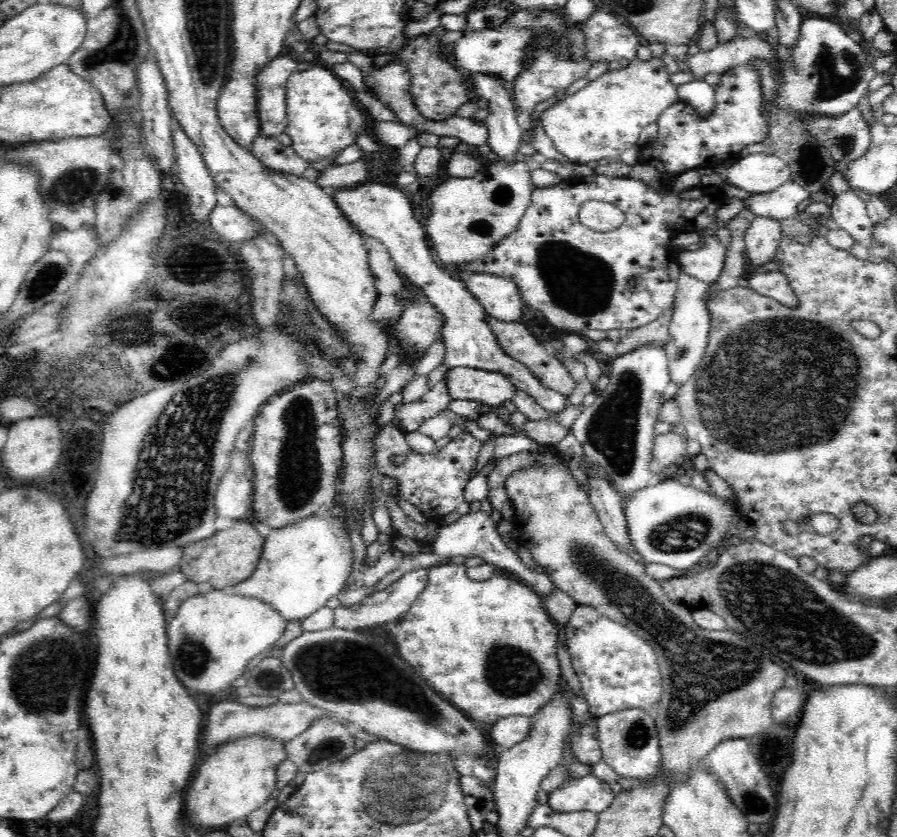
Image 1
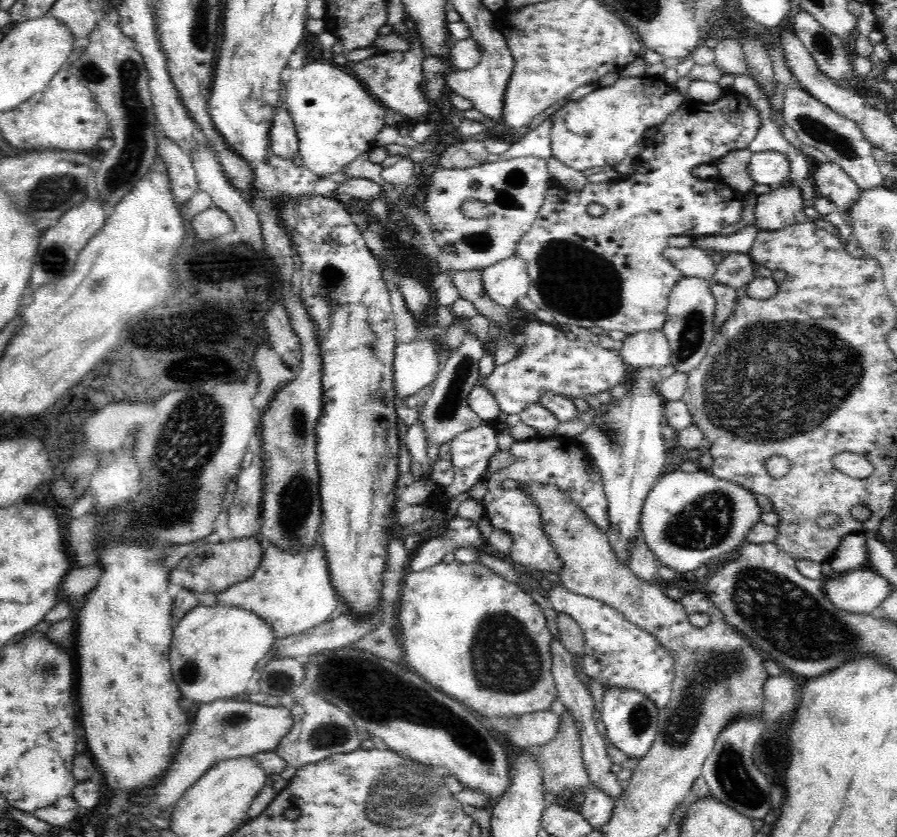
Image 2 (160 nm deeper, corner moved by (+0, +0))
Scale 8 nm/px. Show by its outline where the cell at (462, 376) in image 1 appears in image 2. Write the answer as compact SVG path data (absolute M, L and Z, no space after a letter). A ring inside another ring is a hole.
M530 321L521 332L526 338L519 354L505 365L496 365L490 376L479 376L478 383L494 394L499 410L506 414L520 414L528 406L540 403L545 391L568 399L585 399L588 394L610 391L612 386L626 385L631 368L620 357L618 349L596 346L592 341L570 339L552 323Z

